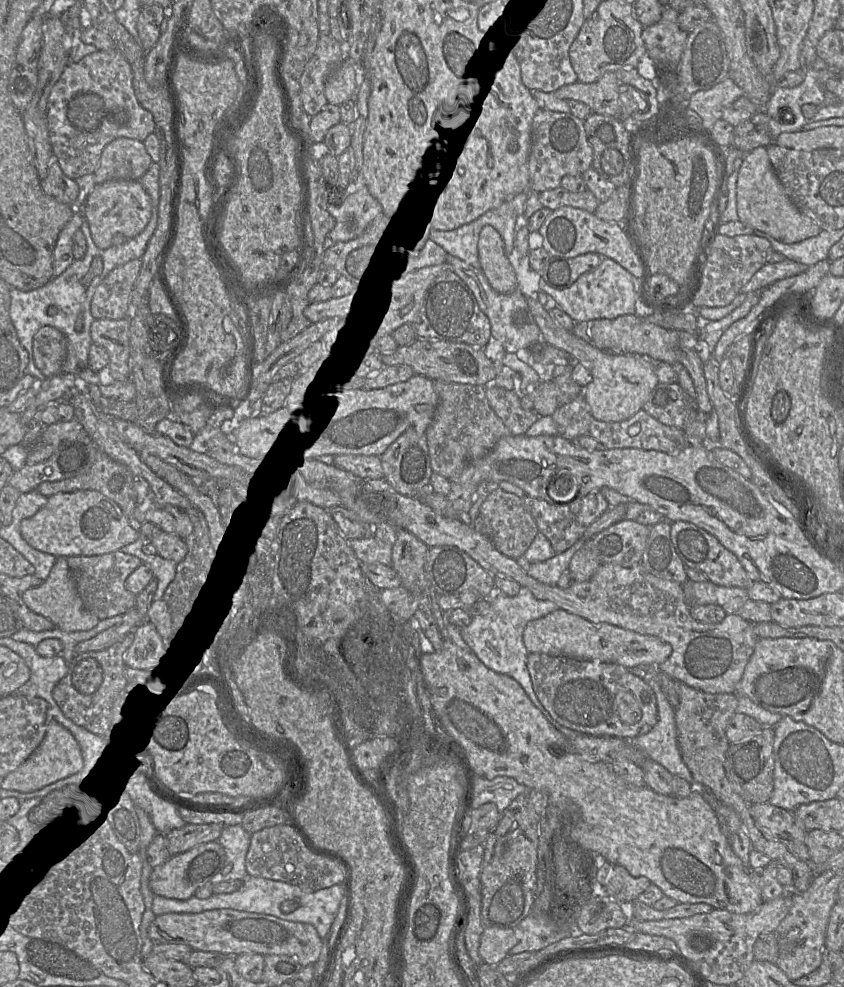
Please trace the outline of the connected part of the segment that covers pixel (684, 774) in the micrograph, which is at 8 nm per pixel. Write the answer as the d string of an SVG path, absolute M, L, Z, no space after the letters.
M658 672L655 677L654 673L646 673L643 680L650 685L655 694L658 720L648 733L631 739L631 744L662 765L672 775L693 783L692 774L679 750L674 708L661 690Z

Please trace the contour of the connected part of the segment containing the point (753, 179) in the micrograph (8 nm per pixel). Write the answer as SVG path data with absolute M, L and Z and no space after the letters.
M757 147L744 155L737 177L737 214L743 224L767 233L785 244L815 237L822 231L792 202L773 169L766 147Z

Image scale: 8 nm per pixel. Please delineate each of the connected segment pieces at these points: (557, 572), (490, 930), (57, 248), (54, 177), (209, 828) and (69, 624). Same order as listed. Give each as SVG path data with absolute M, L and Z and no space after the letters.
M586 541L574 543L566 551L556 554L554 557L542 561L531 563L528 571L526 572L530 577L546 585L556 585L561 574L568 569L571 558Z
M487 927L481 935L478 952L483 962L497 965L517 943L514 928Z
M75 211L72 218L63 226L58 234L53 249L53 276L62 274L74 261L73 235L78 231L84 221L81 212Z
M54 154L50 159L47 175L41 179L40 184L45 194L60 203L73 205L79 194L76 181L63 173Z
M186 824L182 828L171 830L165 834L170 856L203 843L217 841L224 827L223 824Z
M57 557L47 579L38 587L26 590L22 599L30 610L48 618L56 628L65 632L88 631L100 621L85 608L65 557Z

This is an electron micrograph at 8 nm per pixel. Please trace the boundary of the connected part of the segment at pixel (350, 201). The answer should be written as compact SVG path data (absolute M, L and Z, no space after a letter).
M366 185L349 194L340 206L328 202L327 211L335 219L335 226L329 232L333 244L357 238L383 209Z

